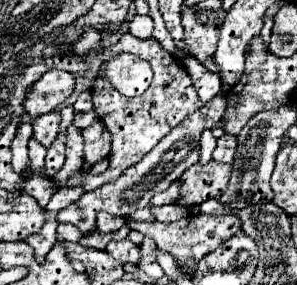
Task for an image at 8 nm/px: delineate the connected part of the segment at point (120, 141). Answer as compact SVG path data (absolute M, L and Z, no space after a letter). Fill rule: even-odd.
M130 32L122 34L122 38L110 46L110 48L104 49L104 60L100 67L110 56L118 54L120 52L130 52L130 54L136 54L140 58L144 58L146 62L150 62L152 70L154 70L154 78L152 78L152 84L150 88L142 94L142 96L136 96L136 98L128 98L128 96L122 96L108 80L104 78L96 78L94 80L94 86L92 86L92 94L94 94L94 108L96 108L96 114L98 118L104 122L104 126L110 130L112 134L112 150L110 150L110 156L108 156L108 170L104 174L98 174L98 176L92 176L92 174L84 174L84 172L78 172L74 174L70 180L68 180L68 186L76 186L76 184L84 184L84 190L90 192L90 190L96 190L100 188L102 184L106 182L112 182L116 180L126 168L130 168L132 164L140 162L142 156L152 150L172 128L176 128L190 112L194 112L196 108L202 106L194 86L192 86L192 80L188 78L188 72L186 68L180 64L180 60L176 60L170 52L166 52L160 42L156 38L146 38L146 40L140 40L136 36L132 36Z

